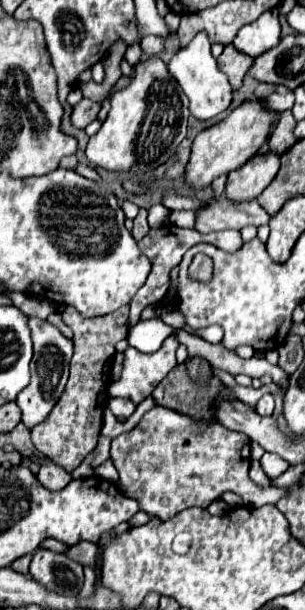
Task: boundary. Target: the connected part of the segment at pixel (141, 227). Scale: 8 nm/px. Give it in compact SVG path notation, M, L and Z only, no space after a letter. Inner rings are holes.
M141 210L139 216L135 218L135 226L133 226L133 238L139 242L143 236L147 236L149 232L149 224L147 224L147 210Z

